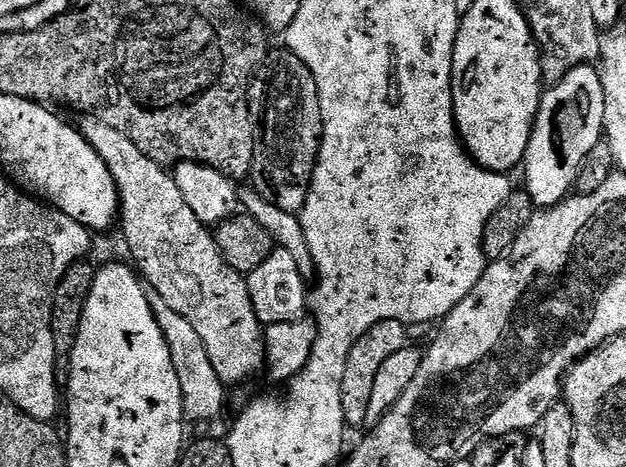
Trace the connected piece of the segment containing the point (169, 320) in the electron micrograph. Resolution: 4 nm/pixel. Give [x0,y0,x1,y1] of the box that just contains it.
[153,298,226,424]

